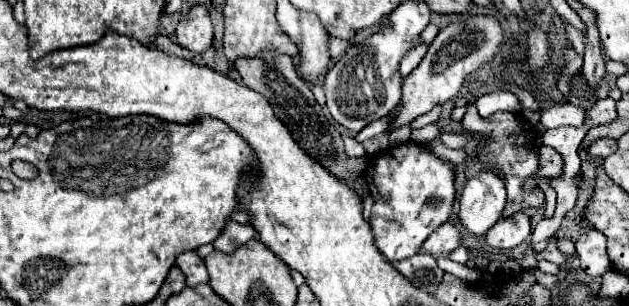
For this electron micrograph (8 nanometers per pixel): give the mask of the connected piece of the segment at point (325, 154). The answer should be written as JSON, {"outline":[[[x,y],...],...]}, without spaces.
{"outline":[[[262,51],[254,57],[240,57],[234,63],[236,71],[242,77],[242,83],[258,93],[262,93],[274,113],[278,115],[278,119],[290,129],[292,137],[298,141],[298,145],[314,159],[318,159],[318,163],[322,163],[328,171],[332,171],[336,177],[344,179],[344,181],[354,181],[356,177],[362,175],[362,171],[368,165],[366,157],[360,159],[350,159],[344,153],[344,143],[340,133],[336,131],[336,127],[328,121],[326,113],[322,111],[322,107],[316,103],[310,87],[296,75],[294,63],[290,55],[280,55],[276,51]]]}

